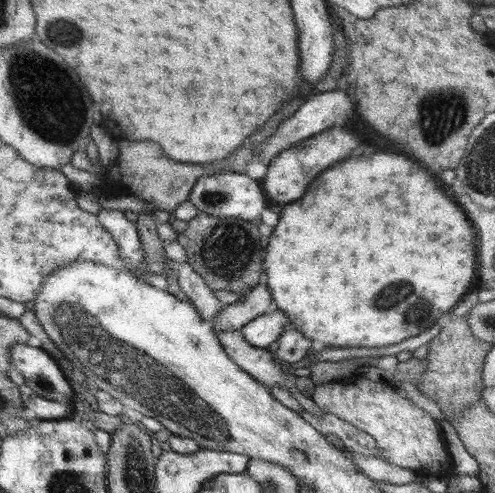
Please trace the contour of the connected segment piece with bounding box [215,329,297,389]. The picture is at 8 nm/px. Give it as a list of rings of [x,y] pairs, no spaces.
[[[219,330],[216,336],[226,354],[248,374],[268,388],[274,385],[288,389],[294,386],[295,373],[286,373],[276,367],[275,357],[267,348],[252,346],[238,330]]]

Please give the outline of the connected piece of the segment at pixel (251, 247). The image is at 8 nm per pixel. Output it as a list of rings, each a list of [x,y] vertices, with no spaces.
[[[204,212],[191,219],[177,241],[186,249],[187,263],[214,290],[245,294],[259,285],[264,250],[260,245],[258,226],[235,217],[214,217]]]

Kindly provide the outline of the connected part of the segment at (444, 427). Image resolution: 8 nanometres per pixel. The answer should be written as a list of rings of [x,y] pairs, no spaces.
[[[446,419],[439,421],[439,427],[453,462],[452,473],[477,476],[479,473],[479,462],[466,450],[457,430]]]

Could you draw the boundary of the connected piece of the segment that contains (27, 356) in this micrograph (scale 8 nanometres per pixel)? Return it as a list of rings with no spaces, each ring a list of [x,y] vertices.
[[[26,343],[11,346],[9,353],[11,368],[24,376],[34,395],[58,404],[73,403],[77,394],[52,354]]]

